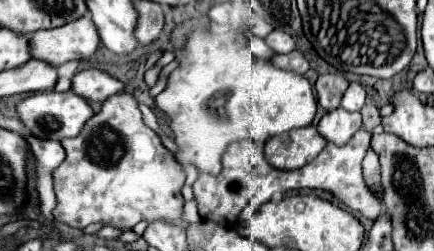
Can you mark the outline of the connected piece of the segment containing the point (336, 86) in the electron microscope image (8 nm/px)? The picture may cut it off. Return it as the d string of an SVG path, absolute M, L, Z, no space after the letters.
M323 74L317 78L315 92L317 92L317 104L323 110L335 110L341 104L343 92L347 90L349 82L343 78L343 74Z

